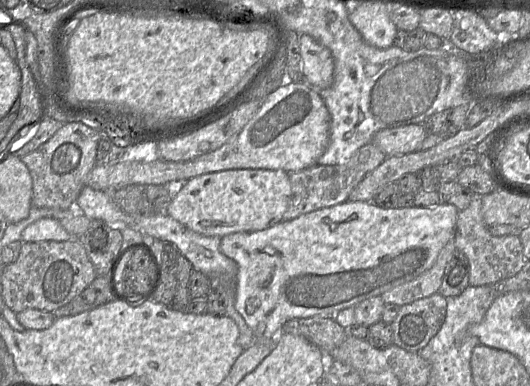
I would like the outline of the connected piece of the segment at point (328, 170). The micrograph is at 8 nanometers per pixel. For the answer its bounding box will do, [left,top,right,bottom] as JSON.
[283,142,386,221]

